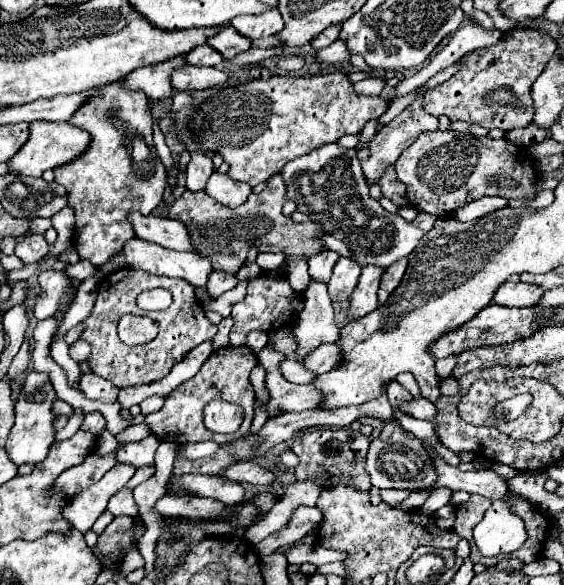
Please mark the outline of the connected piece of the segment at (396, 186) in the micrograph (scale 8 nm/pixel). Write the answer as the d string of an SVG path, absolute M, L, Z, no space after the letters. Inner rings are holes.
M388 166L386 174L384 174L378 182L380 182L380 186L382 186L382 194L384 194L386 198L390 198L396 206L406 204L406 186L396 178L394 166Z

